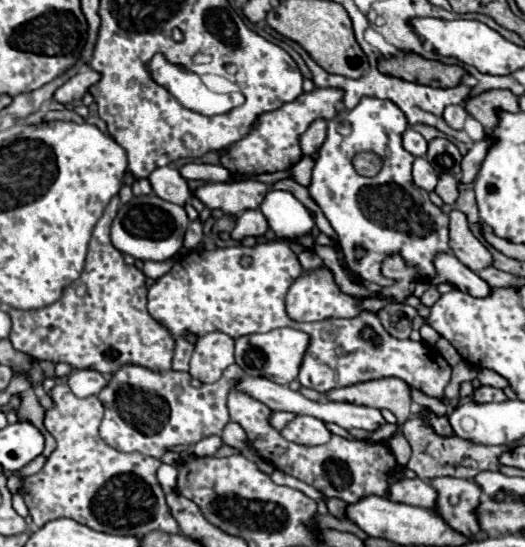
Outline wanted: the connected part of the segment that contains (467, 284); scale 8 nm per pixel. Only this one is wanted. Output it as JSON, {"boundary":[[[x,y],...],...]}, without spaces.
{"boundary":[[[450,252],[436,254],[434,268],[436,268],[436,276],[432,278],[432,284],[448,282],[454,288],[468,292],[476,298],[484,298],[486,294],[490,294],[490,286],[476,272],[462,266],[462,262],[458,262],[458,258],[454,258]]]}

